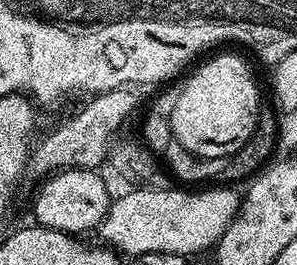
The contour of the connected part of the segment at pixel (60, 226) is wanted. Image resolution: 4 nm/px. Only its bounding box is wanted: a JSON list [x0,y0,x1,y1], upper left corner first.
[32,170,114,236]

